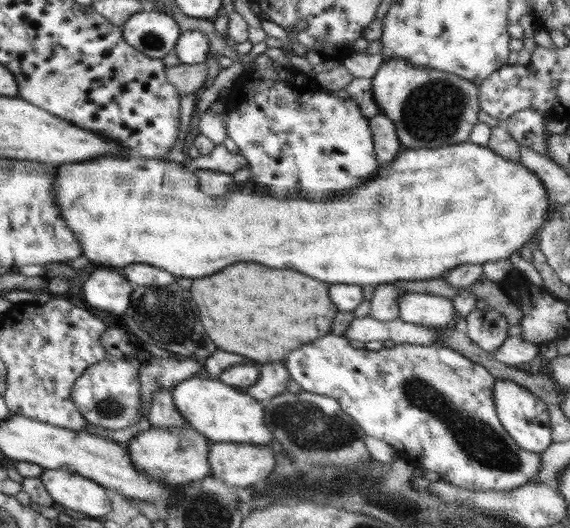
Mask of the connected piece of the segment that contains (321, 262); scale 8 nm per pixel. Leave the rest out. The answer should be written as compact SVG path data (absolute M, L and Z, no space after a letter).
M471 141L458 143L457 145L439 148L413 148L401 150L397 157L390 163L380 166L377 175L365 185L355 189L346 189L340 195L336 195L326 201L307 201L306 199L277 199L271 197L266 190L254 181L249 180L243 186L233 189L223 195L205 195L197 187L197 179L194 172L187 165L165 161L163 159L142 157L137 158L117 157L106 155L93 161L79 161L77 163L65 163L56 166L56 181L54 181L54 202L58 205L59 215L65 220L65 225L73 231L73 235L81 245L81 256L89 261L89 268L105 267L121 270L125 266L135 263L143 263L149 266L164 269L173 274L177 279L205 278L205 275L213 275L221 271L227 265L238 262L257 261L275 267L275 269L295 269L309 277L327 284L349 284L357 286L378 287L380 284L392 283L393 281L417 281L425 279L437 279L443 277L447 271L464 264L483 264L487 261L498 261L509 258L513 253L519 252L525 244L531 243L537 230L546 224L548 218L548 195L544 183L529 168L526 168L519 160L510 160L499 155L488 147L475 144Z

